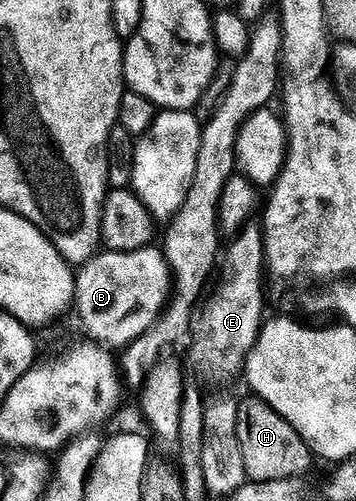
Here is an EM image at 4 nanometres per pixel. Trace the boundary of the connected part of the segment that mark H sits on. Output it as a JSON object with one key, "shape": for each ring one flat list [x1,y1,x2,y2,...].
{"shape":[[249,396,238,405,238,438,246,464,246,476,254,482,287,482,297,480,315,463,315,455,303,436,297,434,279,412,275,412,262,398]]}

